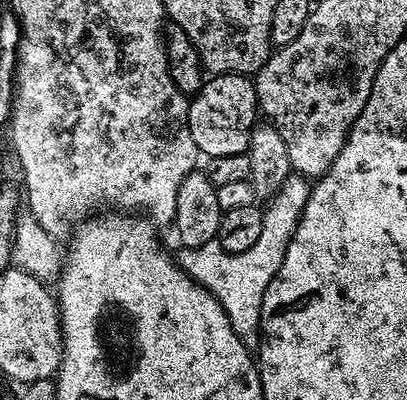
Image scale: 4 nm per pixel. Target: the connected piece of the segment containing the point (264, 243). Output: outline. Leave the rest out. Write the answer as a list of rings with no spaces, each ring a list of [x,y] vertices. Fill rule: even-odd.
[[[292,173],[285,185],[281,185],[279,194],[270,200],[271,212],[268,210],[263,216],[261,237],[257,237],[257,242],[245,249],[245,253],[229,253],[218,238],[213,238],[205,245],[180,250],[180,255],[177,255],[177,262],[184,273],[221,301],[221,309],[225,309],[233,329],[243,338],[243,344],[248,349],[256,346],[265,289],[269,289],[277,269],[281,267],[285,249],[291,244],[311,189],[312,184],[304,176]]]

